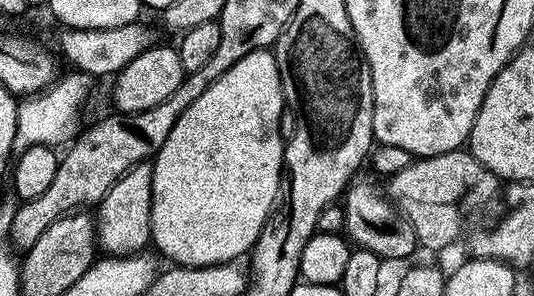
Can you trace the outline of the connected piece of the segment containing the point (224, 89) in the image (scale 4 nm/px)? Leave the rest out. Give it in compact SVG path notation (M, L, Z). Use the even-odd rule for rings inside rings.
M259 49L234 63L230 71L226 71L174 123L174 131L162 143L162 147L157 151L152 166L152 239L151 244L157 245L166 256L169 262L177 265L224 265L227 261L236 261L240 256L247 254L252 246L256 244L258 235L262 227L268 222L268 214L272 212L276 198L280 196L280 174L284 171L284 147L285 138L280 135L280 116L286 108L284 92L280 86L280 72L276 62L275 52Z

